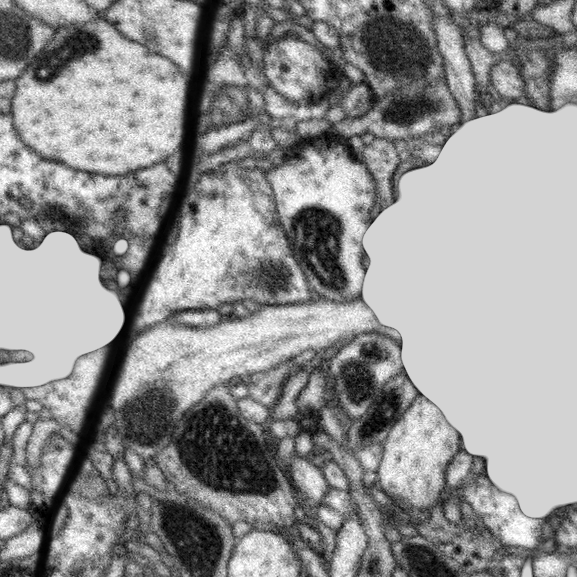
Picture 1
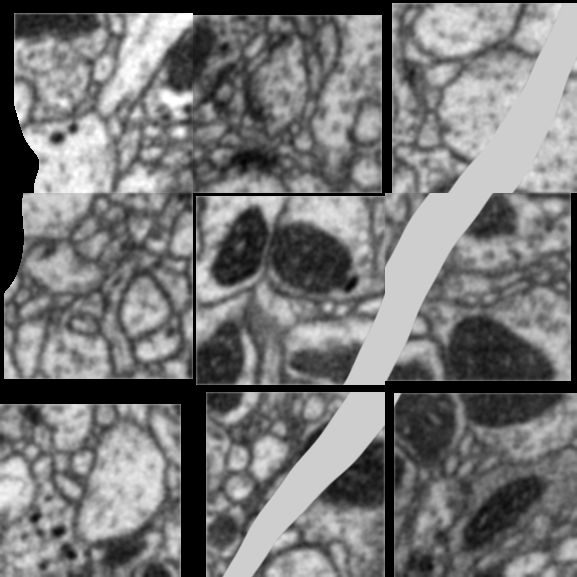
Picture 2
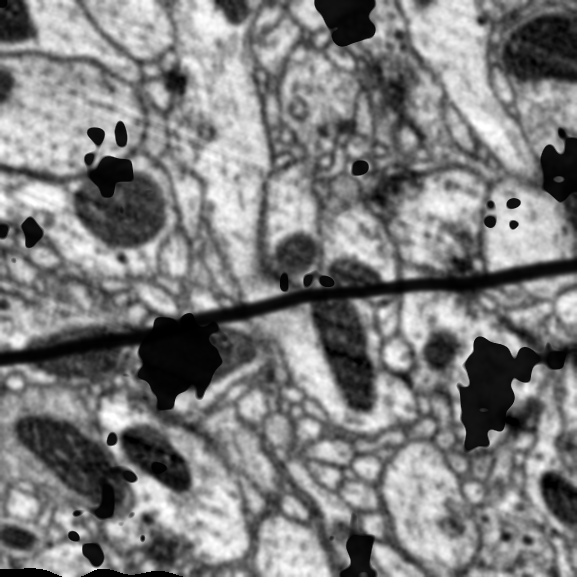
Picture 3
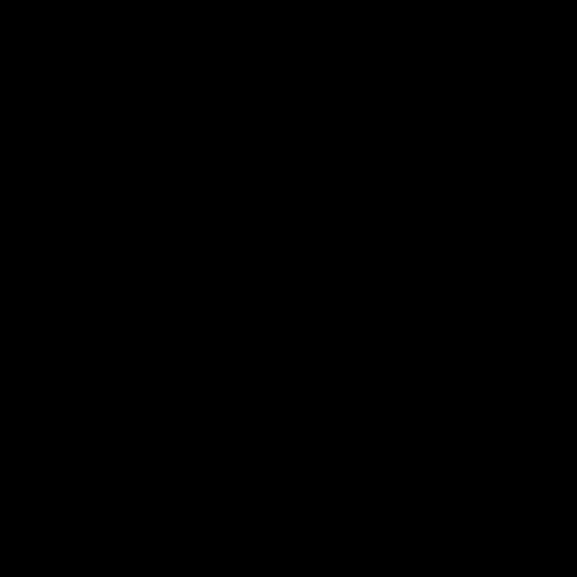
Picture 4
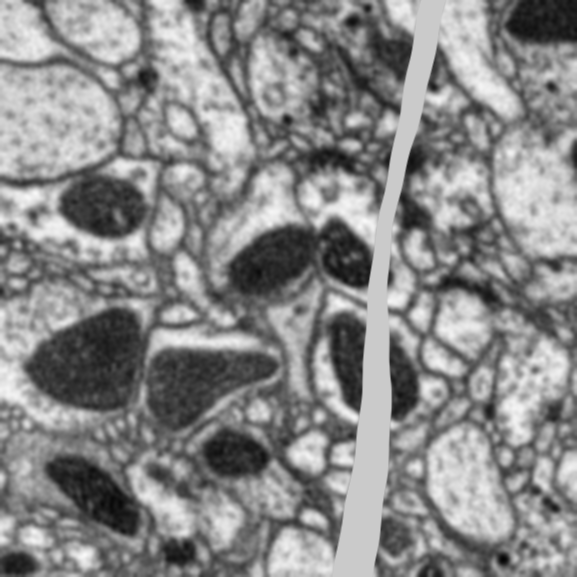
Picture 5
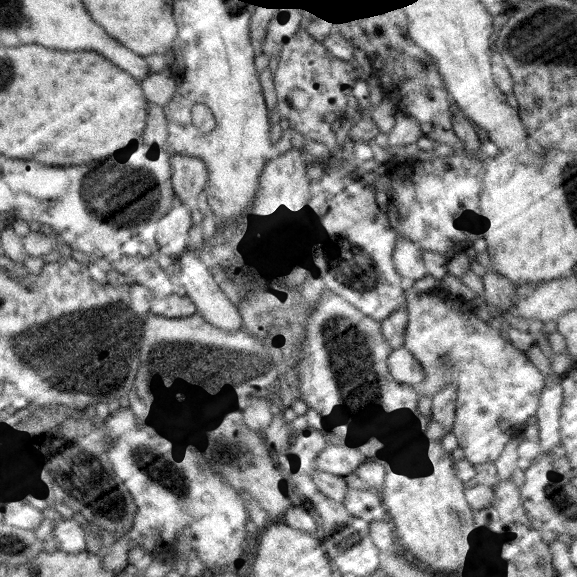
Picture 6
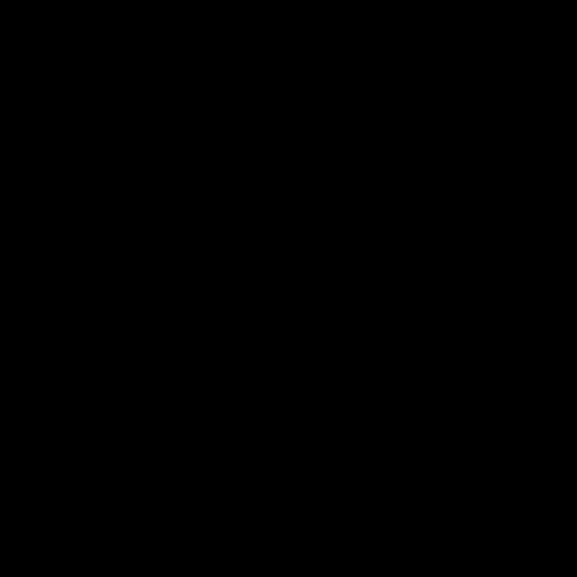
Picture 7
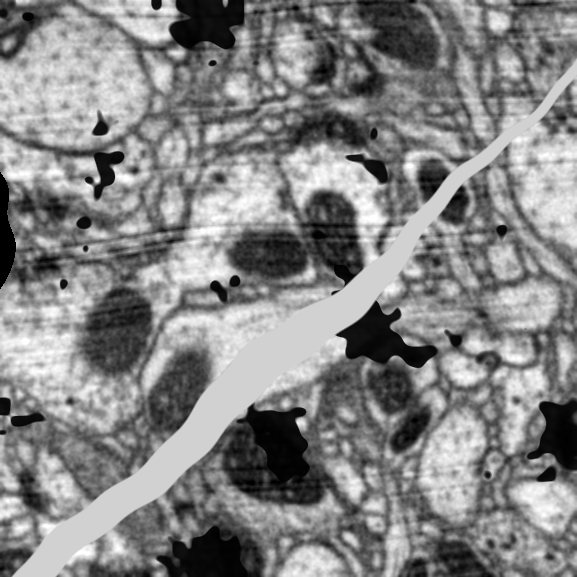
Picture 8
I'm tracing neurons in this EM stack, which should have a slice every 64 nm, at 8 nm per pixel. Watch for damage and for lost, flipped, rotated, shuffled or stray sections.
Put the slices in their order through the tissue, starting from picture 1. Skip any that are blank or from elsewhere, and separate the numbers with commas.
1, 8, 2, 5, 6, 3

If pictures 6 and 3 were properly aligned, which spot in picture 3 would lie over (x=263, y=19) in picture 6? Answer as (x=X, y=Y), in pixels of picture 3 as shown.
(x=264, y=27)

